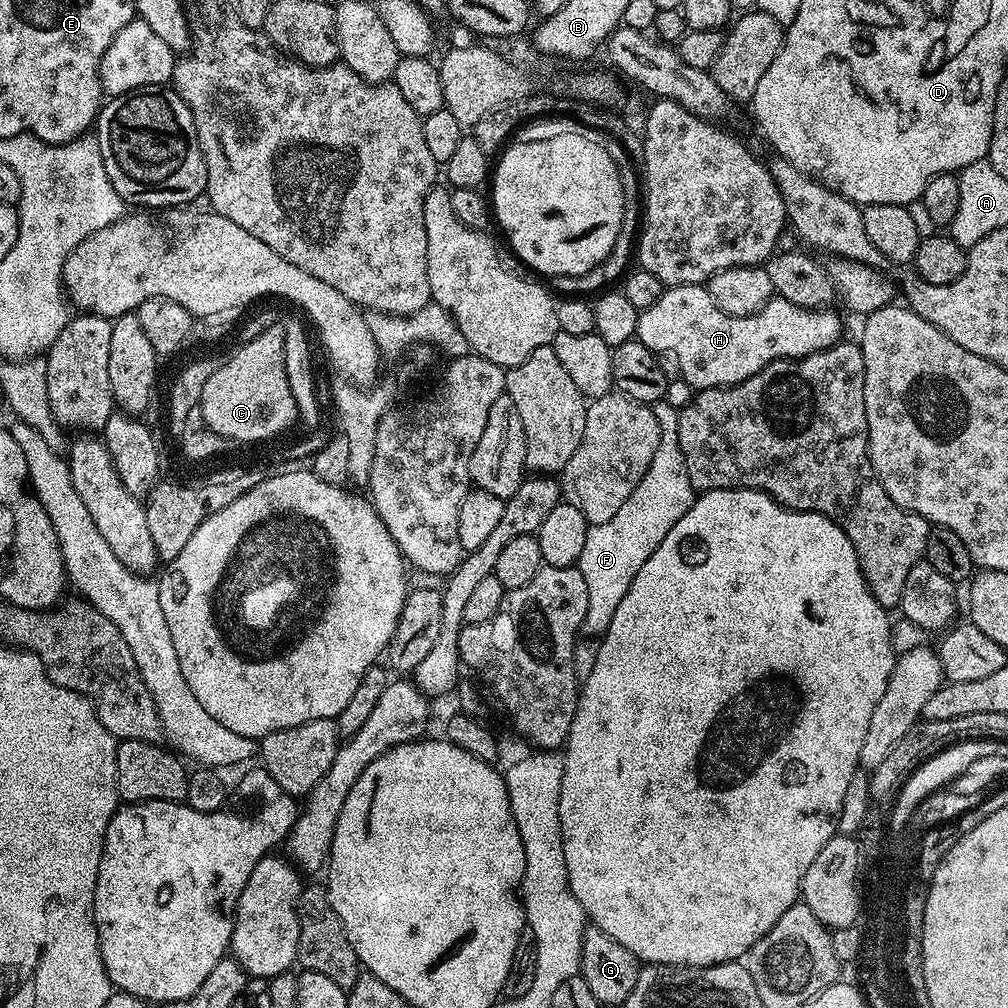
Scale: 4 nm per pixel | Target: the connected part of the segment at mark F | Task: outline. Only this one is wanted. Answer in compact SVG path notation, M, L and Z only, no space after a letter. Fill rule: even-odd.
M666 399L651 405L651 410L654 418L658 418L660 437L658 450L654 450L654 459L650 461L650 470L646 470L634 494L626 498L610 522L589 527L586 543L582 546L578 565L582 578L586 578L586 618L582 632L588 638L603 637L614 618L614 610L618 610L622 598L626 598L626 590L630 590L630 582L634 582L634 574L638 574L646 558L662 546L662 538L674 530L678 518L690 510L698 495L690 482L686 458L678 442L679 411Z

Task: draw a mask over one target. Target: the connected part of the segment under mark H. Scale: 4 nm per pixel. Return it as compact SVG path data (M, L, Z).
M683 284L677 288L665 287L664 293L658 298L658 302L654 302L654 306L643 309L638 318L638 330L636 331L635 339L641 340L651 352L657 354L665 354L669 352L670 355L676 359L676 368L679 379L684 380L693 390L702 388L729 388L735 384L742 383L746 378L750 378L754 374L758 374L758 370L762 370L767 364L773 364L776 360L801 360L804 356L809 356L815 352L821 352L827 348L833 348L835 344L841 343L844 332L844 324L840 321L840 316L832 310L821 310L819 308L803 308L800 305L791 304L788 300L781 298L773 298L765 302L754 314L749 316L731 316L722 311L720 307L714 302L714 298L710 298L707 287L699 284Z

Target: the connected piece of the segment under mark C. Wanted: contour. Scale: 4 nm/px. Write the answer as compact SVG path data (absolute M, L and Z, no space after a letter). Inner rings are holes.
M272 322L252 341L239 345L240 349L223 365L216 367L206 384L202 386L199 406L206 422L212 423L222 434L244 434L246 439L274 433L294 417L294 395L290 392L289 378L286 376L286 334L283 323Z

